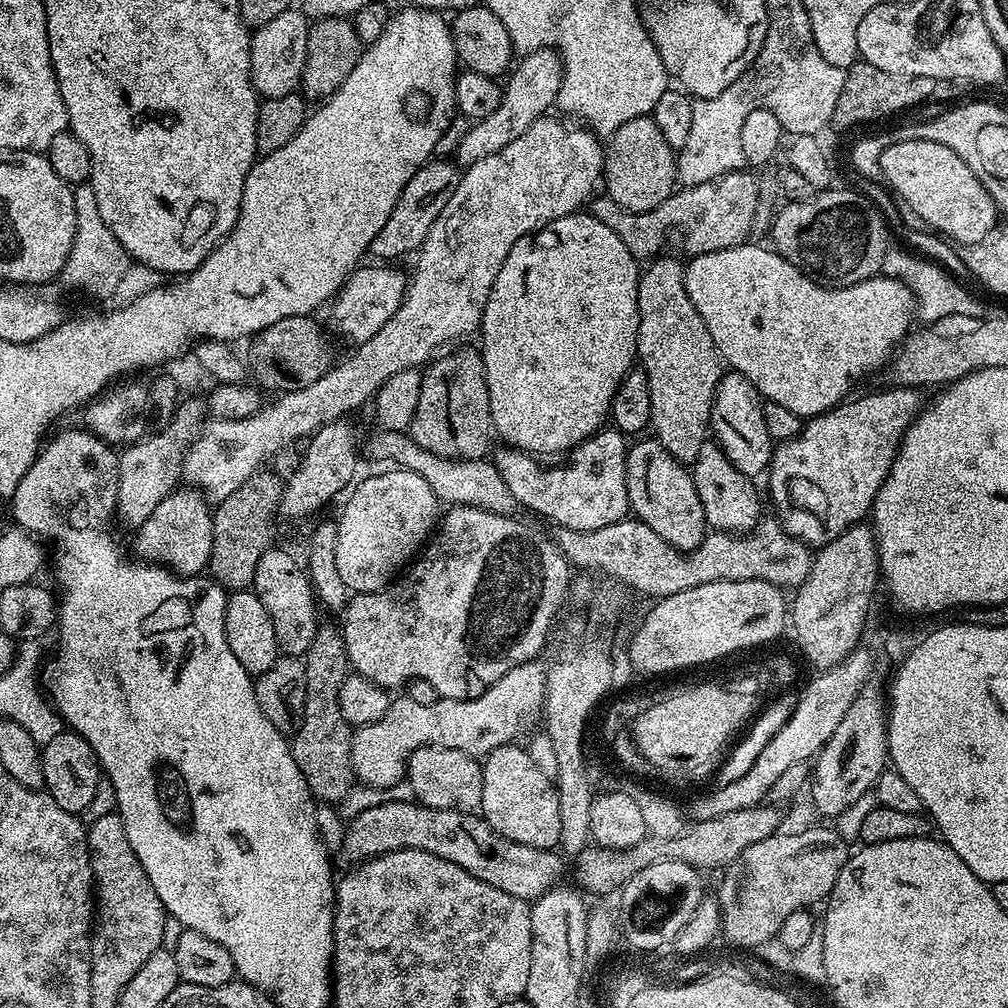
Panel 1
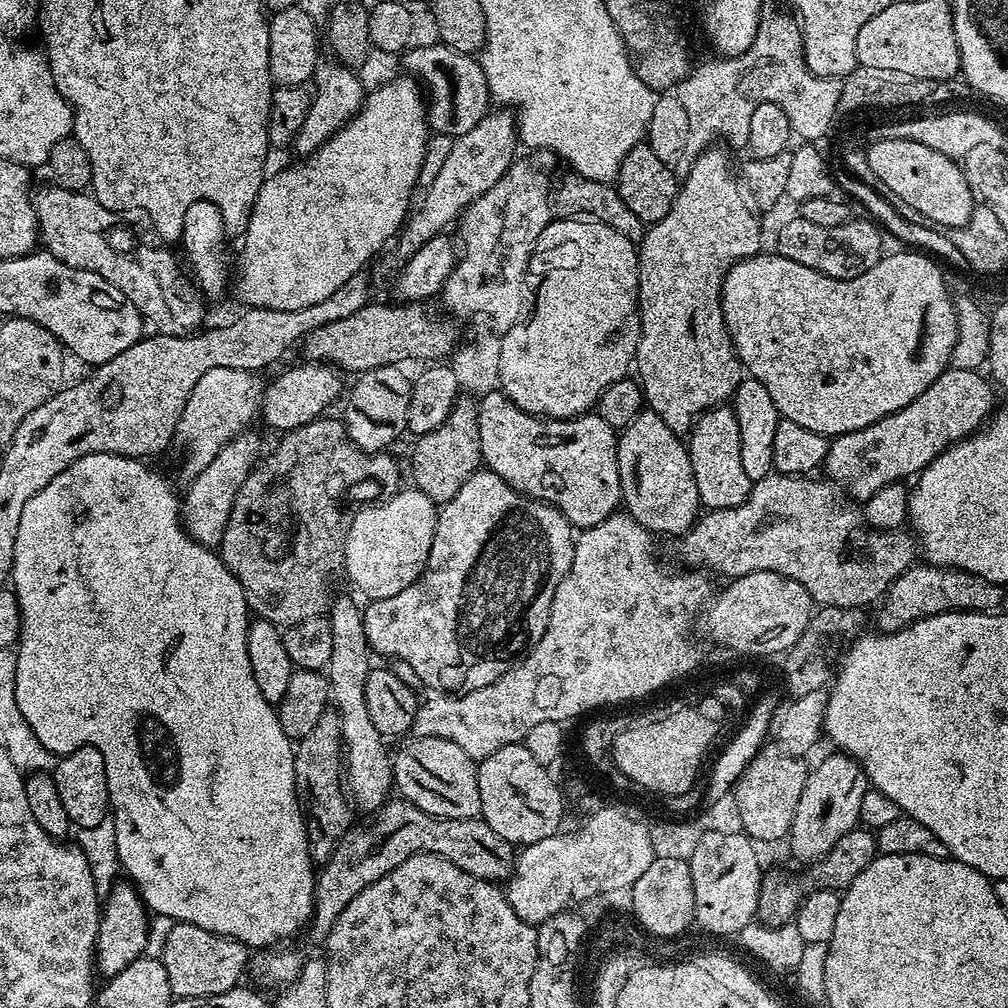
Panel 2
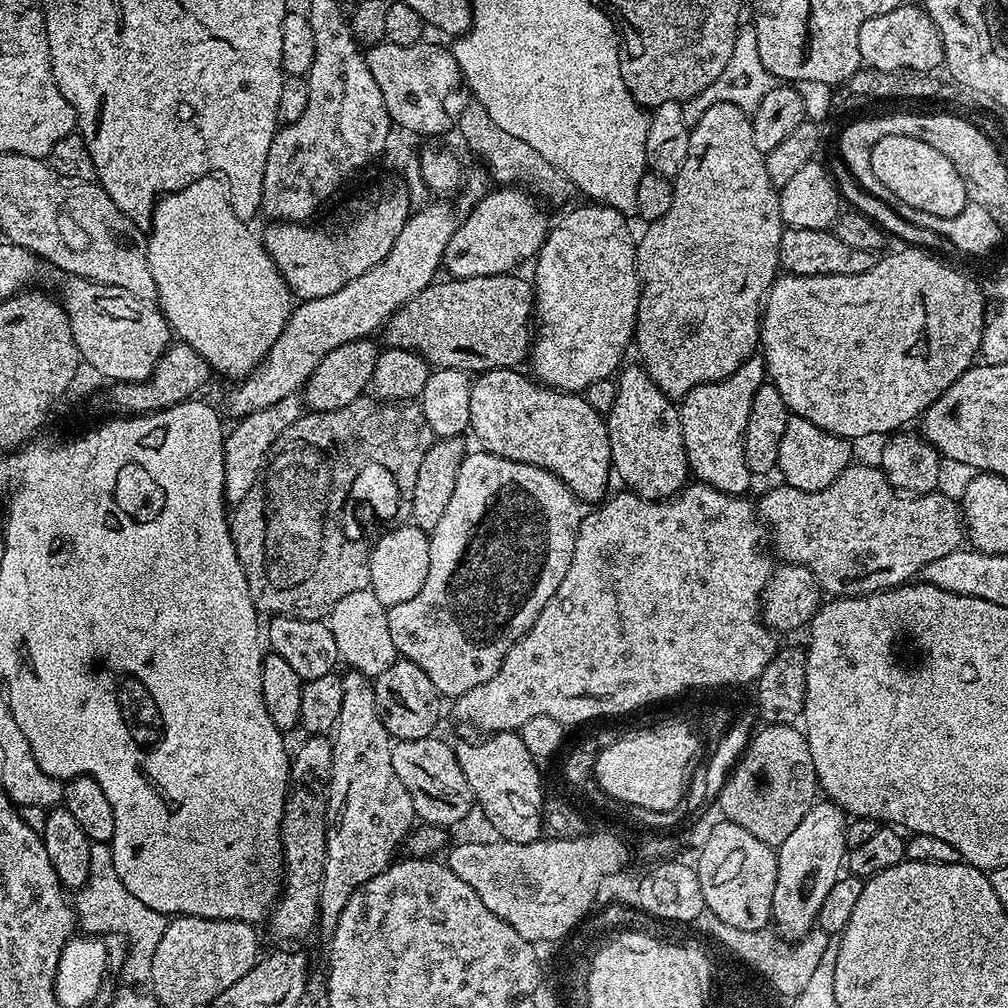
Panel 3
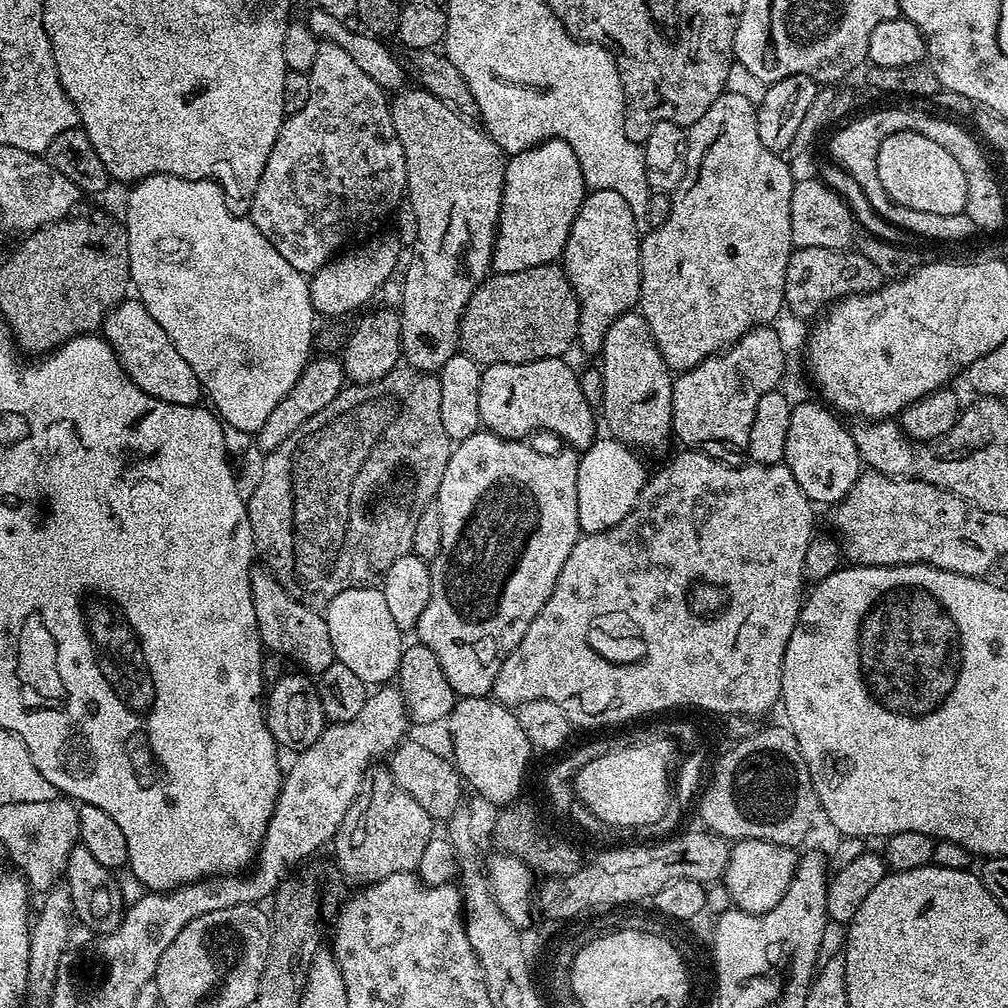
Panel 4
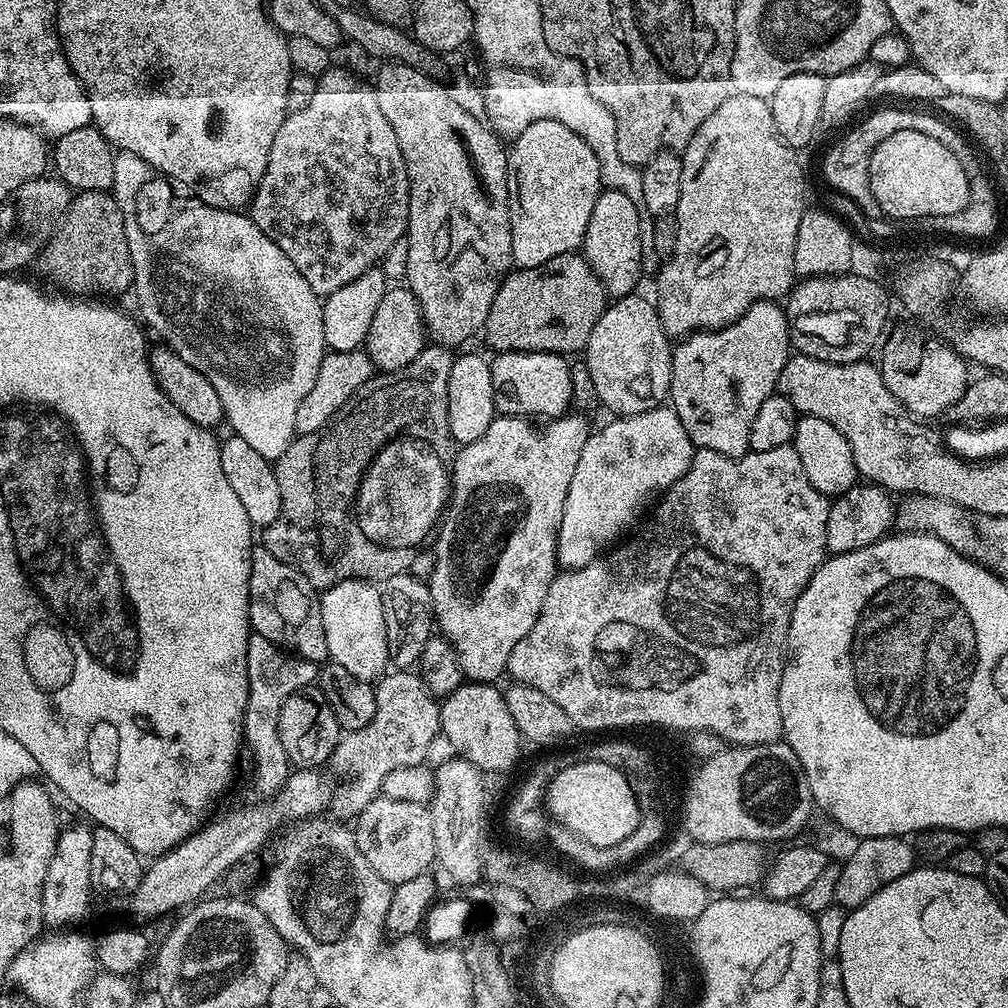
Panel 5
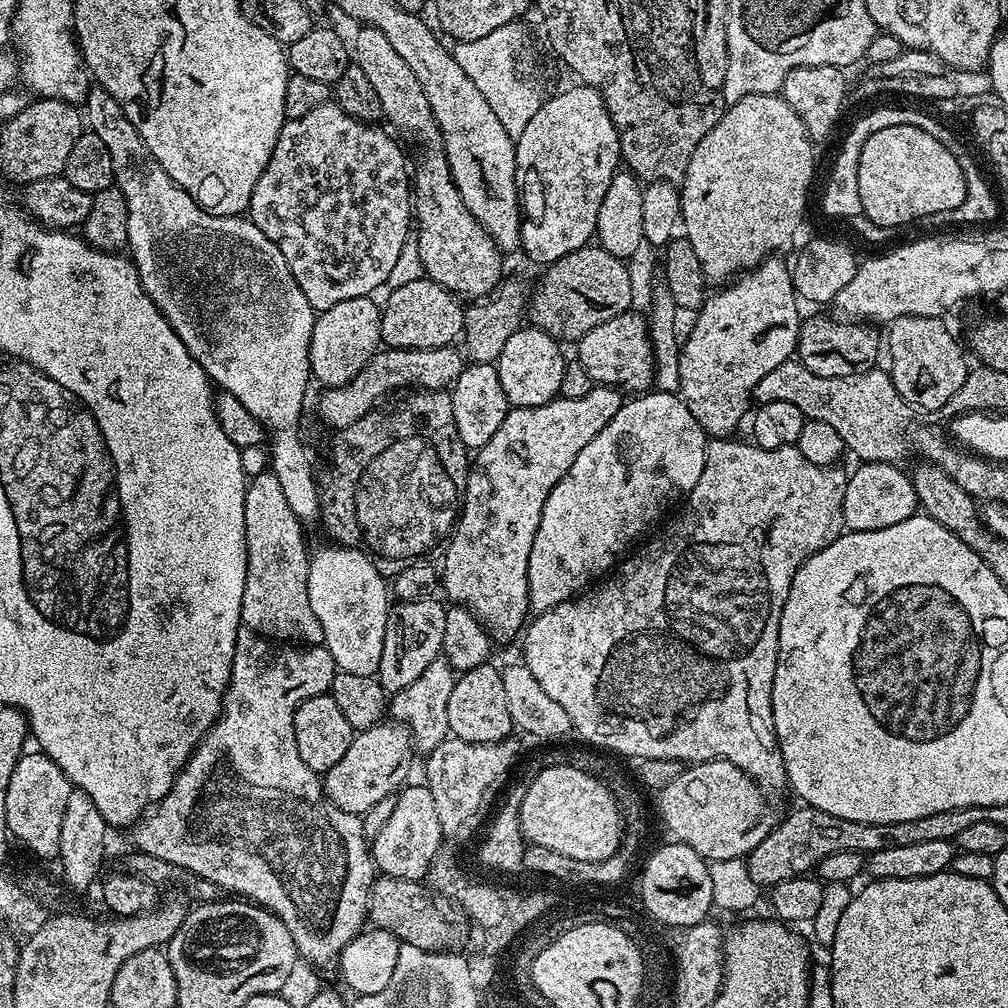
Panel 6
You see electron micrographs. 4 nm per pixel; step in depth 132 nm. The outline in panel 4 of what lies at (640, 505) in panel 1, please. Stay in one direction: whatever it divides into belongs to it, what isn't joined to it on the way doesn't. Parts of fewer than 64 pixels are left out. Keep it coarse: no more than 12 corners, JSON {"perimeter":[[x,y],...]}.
{"perimeter":[[639,311],[598,353],[611,439],[656,452],[673,373]]}

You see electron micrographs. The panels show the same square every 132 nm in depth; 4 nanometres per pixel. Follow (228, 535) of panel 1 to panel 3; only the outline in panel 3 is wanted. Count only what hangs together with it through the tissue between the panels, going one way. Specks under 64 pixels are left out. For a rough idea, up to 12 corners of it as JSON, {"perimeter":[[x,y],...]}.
{"perimeter":[[365,394],[276,439],[230,512],[257,613],[324,620],[369,587],[314,522],[326,448],[423,420]]}

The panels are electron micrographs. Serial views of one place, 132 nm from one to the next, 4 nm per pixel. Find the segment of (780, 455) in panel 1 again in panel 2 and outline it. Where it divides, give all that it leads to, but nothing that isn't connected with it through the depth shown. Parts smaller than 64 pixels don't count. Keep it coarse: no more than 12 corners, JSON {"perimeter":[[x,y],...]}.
{"perimeter":[[949,366],[902,410],[828,445],[863,502],[978,431],[987,375]]}

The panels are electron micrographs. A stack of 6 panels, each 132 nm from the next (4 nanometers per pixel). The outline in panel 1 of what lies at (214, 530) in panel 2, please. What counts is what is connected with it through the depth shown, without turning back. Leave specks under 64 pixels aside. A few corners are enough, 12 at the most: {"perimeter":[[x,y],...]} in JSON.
{"perimeter":[[177,487],[135,529],[141,561],[199,576],[213,509]]}

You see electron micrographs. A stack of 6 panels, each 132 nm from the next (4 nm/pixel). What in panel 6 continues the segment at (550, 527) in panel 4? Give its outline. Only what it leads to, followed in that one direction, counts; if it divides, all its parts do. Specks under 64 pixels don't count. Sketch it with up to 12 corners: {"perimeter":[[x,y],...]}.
{"perimeter":[[617,389],[512,408],[475,453],[442,588],[521,635],[546,498]]}

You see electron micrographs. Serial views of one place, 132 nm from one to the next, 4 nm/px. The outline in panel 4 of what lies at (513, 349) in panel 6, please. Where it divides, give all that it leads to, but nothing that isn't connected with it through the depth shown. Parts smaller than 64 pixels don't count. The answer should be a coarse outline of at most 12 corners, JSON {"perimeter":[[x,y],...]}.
{"perimeter":[[567,359],[489,364],[478,414],[523,441],[541,428],[572,450],[597,439]]}

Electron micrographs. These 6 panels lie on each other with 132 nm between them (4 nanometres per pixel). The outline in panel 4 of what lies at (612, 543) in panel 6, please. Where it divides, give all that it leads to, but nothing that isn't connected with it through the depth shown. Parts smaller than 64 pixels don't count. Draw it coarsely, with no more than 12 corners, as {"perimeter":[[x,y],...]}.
{"perimeter":[[620,440],[578,466],[581,533],[613,528],[650,475]]}

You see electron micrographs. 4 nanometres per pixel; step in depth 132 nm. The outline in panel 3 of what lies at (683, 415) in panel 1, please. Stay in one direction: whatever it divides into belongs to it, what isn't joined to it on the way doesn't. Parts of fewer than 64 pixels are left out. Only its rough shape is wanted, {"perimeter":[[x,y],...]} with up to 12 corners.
{"perimeter":[[752,117],[690,128],[636,245],[670,398],[757,351],[786,227]]}

